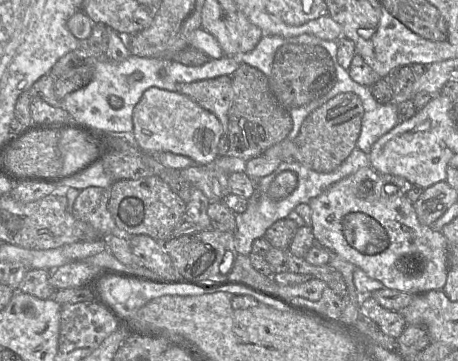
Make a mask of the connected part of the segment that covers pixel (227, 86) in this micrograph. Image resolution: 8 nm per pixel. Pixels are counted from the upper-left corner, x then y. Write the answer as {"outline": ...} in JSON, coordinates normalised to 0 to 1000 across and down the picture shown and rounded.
{"outline":[[[487,208],[465,219],[389,233],[389,258],[413,269],[432,291],[465,313],[485,346],[487,371],[498,374],[498,313],[509,274],[509,235],[504,211]]]}

